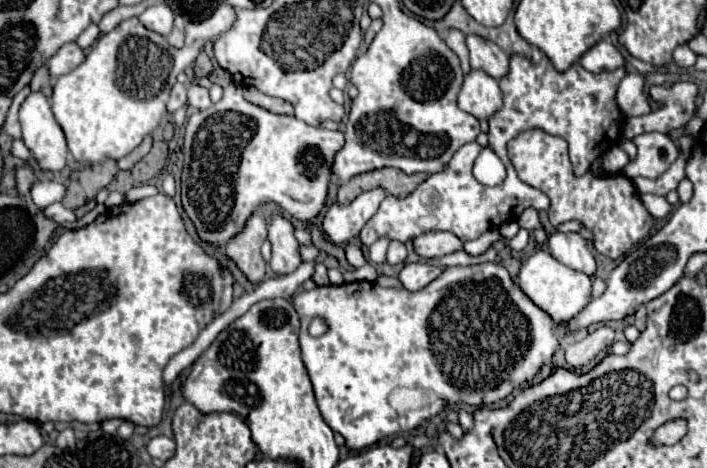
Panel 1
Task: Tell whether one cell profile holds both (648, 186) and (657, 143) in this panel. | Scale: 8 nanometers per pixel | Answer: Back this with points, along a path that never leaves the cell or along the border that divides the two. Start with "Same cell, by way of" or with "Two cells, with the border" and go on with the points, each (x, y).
Two cells, with the border (633, 179), (638, 177), (657, 179), (678, 159), (681, 151)

